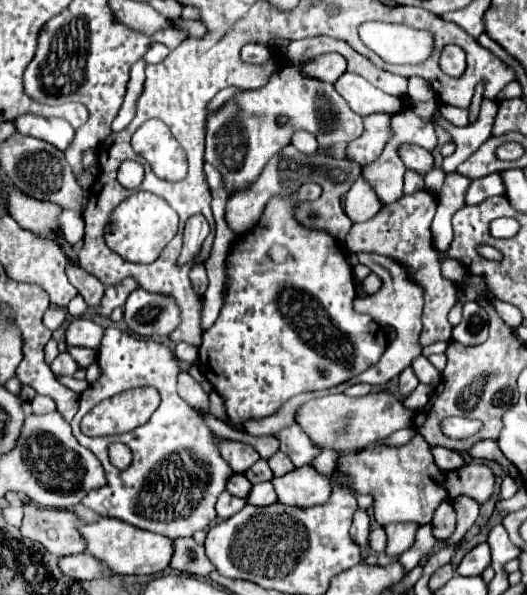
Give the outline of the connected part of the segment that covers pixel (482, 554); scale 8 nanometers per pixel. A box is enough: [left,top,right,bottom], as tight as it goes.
[457,543,491,575]

